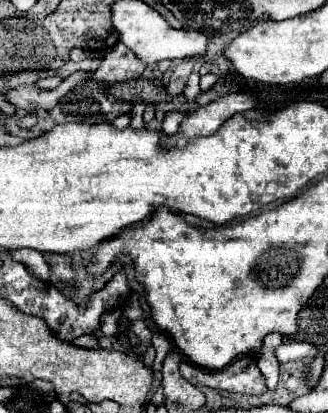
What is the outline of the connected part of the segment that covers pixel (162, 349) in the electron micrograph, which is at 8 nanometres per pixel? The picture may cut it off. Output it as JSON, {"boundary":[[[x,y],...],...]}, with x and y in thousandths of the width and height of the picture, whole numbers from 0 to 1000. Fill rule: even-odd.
{"boundary":[[[473,804],[463,811],[463,835],[473,843],[466,893],[494,893],[497,877],[524,843],[518,818],[497,804]]]}

